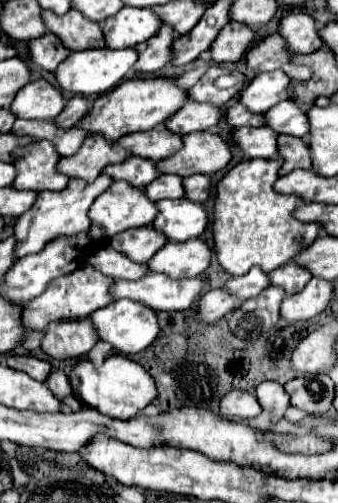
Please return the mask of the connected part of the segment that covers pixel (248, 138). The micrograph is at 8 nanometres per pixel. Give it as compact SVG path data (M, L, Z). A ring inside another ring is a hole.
M235 128L231 138L247 158L277 158L277 134L271 128Z

